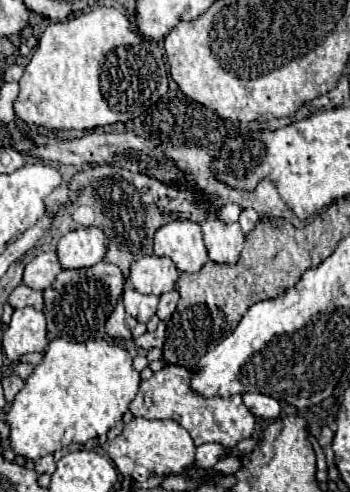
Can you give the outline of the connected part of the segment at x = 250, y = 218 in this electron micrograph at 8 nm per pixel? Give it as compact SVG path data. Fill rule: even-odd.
M244 209L242 213L240 213L240 227L242 227L242 233L244 235L248 235L254 227L256 227L256 223L260 221L260 217L258 217L258 213L254 211L254 209Z

